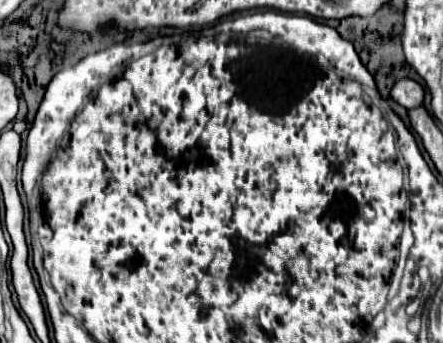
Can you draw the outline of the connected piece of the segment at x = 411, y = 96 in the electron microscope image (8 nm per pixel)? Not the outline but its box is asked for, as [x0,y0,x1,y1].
[390,78,424,108]

